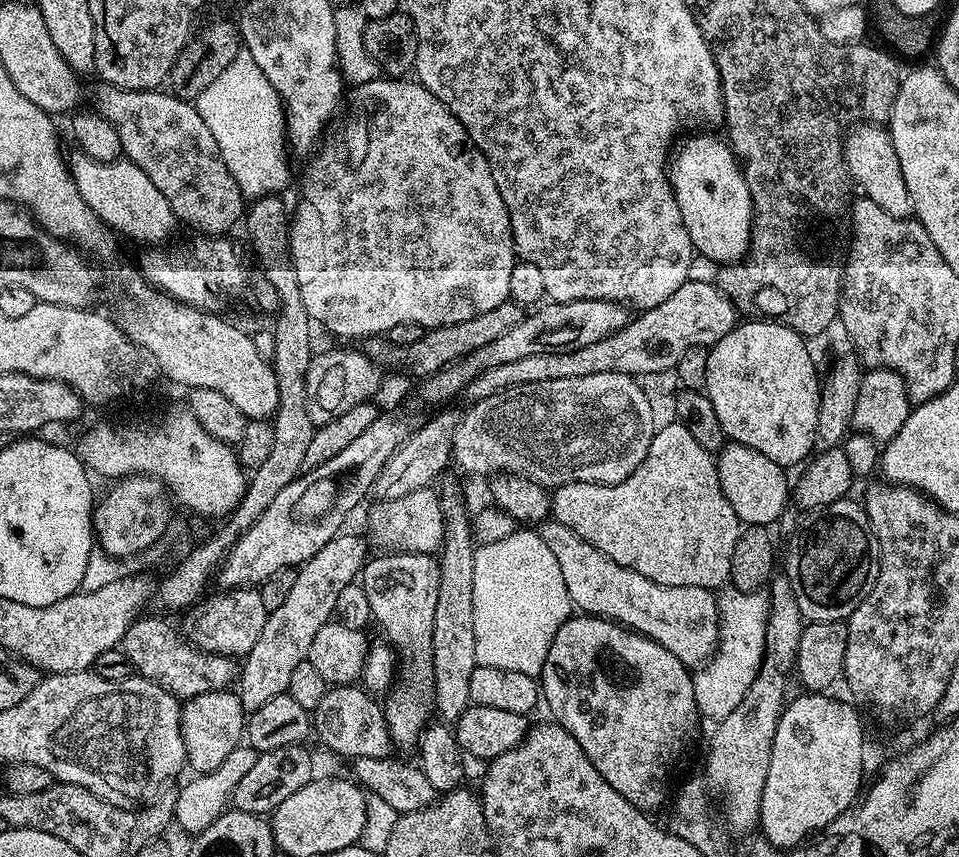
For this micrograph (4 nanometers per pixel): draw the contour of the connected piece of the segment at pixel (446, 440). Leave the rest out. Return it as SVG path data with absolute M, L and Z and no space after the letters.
M459 411L440 412L433 420L426 421L421 428L417 427L378 474L374 485L375 495L380 500L390 500L402 498L403 495L410 494L411 491L435 485L435 480L447 470L448 464L450 468L453 463L454 434L460 425L460 418Z

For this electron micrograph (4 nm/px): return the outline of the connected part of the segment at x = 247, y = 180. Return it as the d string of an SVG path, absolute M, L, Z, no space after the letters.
M247 50L239 52L194 103L198 114L202 114L202 122L214 134L214 142L218 142L226 170L234 174L234 182L238 182L238 188L249 201L285 191L290 152L286 147L284 102Z

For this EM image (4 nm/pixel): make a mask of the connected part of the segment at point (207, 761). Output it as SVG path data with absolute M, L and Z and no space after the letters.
M225 690L202 693L185 699L182 704L180 729L184 738L186 764L192 772L214 771L226 761L230 752L242 744L246 736L246 713L239 695Z

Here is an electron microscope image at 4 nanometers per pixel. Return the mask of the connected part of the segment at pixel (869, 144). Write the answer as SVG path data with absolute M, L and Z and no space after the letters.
M856 126L847 133L844 142L844 160L855 183L864 187L863 195L878 202L886 214L895 216L913 215L910 190L906 188L906 178L902 178L902 166L892 145L892 135L884 126Z

